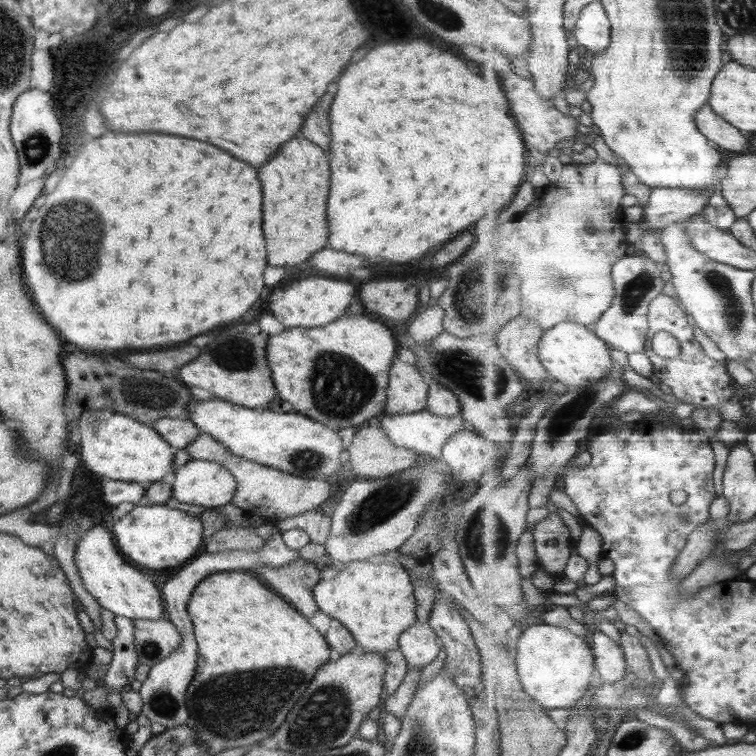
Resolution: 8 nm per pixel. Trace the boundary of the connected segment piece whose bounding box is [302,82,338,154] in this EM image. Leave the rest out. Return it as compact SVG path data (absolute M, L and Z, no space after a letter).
M332 82L332 86L328 88L328 94L322 96L322 100L312 108L312 112L306 116L304 126L302 126L302 134L304 138L308 138L310 142L322 146L322 150L326 150L326 154L330 152L330 120L328 120L328 110L330 110L330 102L334 100L338 84Z

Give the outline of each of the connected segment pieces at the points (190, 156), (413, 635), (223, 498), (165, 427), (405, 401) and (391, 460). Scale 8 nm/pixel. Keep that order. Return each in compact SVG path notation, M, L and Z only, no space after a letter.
M106 132L100 138L94 138L82 146L82 152L68 170L58 173L45 192L45 201L40 208L19 222L22 230L22 272L26 286L32 290L32 302L46 322L56 328L56 332L66 338L66 342L76 344L82 350L140 350L164 344L184 342L196 334L224 324L230 324L244 316L246 310L260 298L264 288L264 268L266 268L266 242L262 234L262 188L258 172L236 160L234 156L210 146L208 142L198 142L190 138L178 138L170 134L118 134Z
M416 622L406 631L402 631L399 651L404 655L407 666L413 666L413 668L428 666L440 652L440 646L436 640L436 634L429 623Z
M190 459L184 465L175 466L174 476L171 486L172 497L180 503L202 506L206 509L217 509L232 502L238 490L234 475L217 462Z
M174 417L158 419L152 427L176 450L186 448L194 438L202 433L189 419L180 420Z
M396 358L389 372L385 414L401 415L424 410L428 389L420 369Z
M365 425L358 430L347 447L347 464L357 478L386 478L416 464L419 453L396 446L381 426Z

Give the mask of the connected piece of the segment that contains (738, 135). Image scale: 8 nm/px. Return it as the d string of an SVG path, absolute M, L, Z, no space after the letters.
M711 104L700 109L697 114L697 123L700 130L715 146L728 151L734 150L734 152L750 150L750 140L744 136L744 131L718 114Z

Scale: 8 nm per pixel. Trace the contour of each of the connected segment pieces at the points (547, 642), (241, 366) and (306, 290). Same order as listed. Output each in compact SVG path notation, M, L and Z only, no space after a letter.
M542 623L521 628L516 633L516 661L525 689L546 708L572 708L590 690L596 676L597 658L591 641L568 628Z
M224 328L220 332L220 336L216 336L206 348L202 348L202 354L194 362L182 366L180 382L188 384L188 387L204 388L218 399L249 409L266 406L268 402L272 402L277 394L270 378L272 372L266 362L266 340L260 334L230 334Z
M306 278L306 280L290 284L290 288L286 288L282 292L282 300L276 298L270 302L270 310L285 328L326 326L344 315L346 308L354 300L354 294L356 294L356 290L352 288L352 284L348 284L344 280Z

